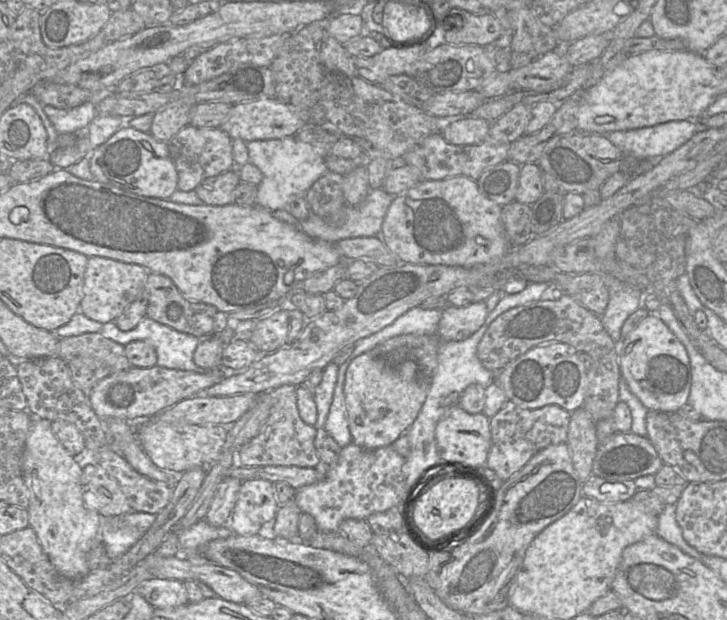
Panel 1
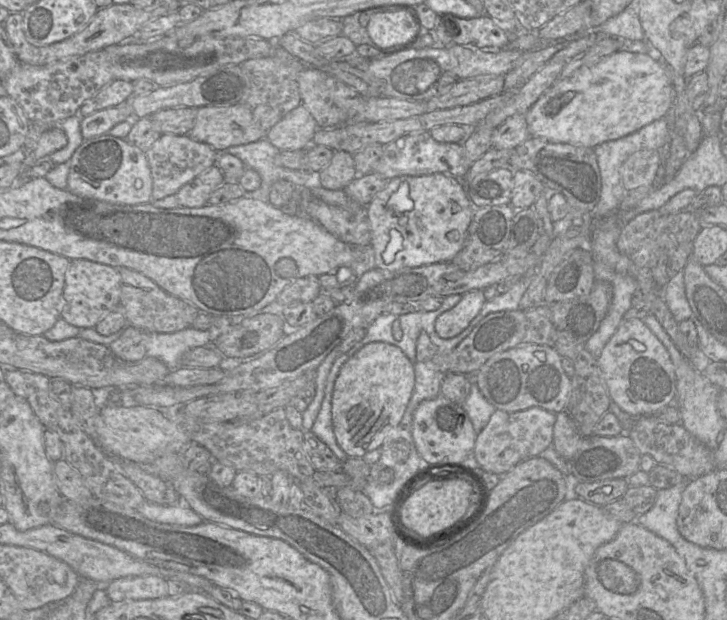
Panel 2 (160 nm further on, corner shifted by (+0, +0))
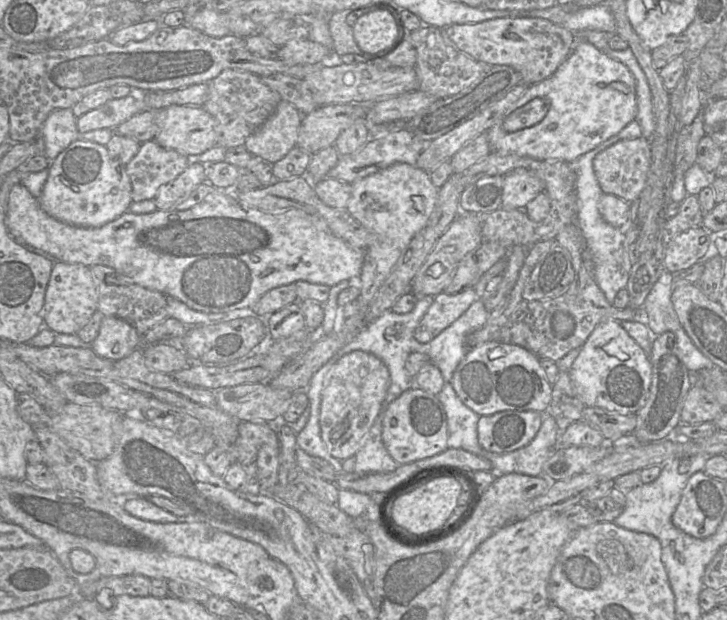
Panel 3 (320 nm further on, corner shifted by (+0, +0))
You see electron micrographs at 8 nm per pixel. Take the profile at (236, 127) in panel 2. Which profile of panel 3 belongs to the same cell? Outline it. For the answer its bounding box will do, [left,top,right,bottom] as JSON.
[153,105,216,157]

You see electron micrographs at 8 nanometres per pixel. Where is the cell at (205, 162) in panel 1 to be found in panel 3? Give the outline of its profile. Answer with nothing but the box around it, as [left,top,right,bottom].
[125,140,189,201]

